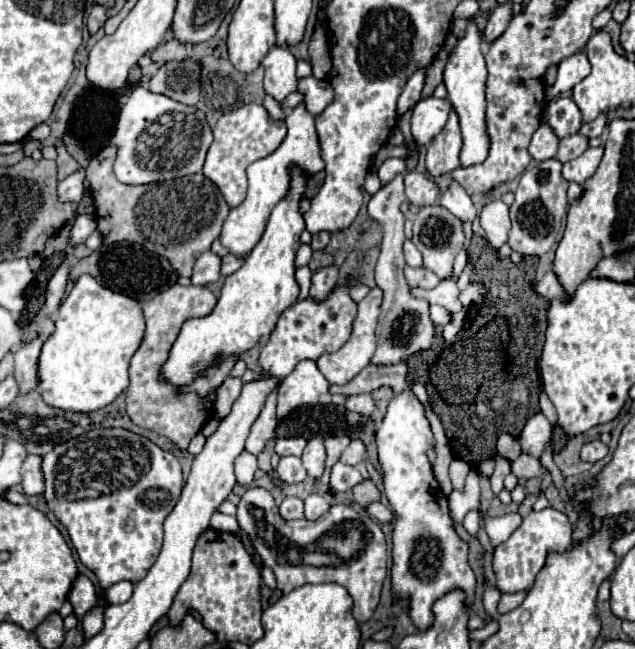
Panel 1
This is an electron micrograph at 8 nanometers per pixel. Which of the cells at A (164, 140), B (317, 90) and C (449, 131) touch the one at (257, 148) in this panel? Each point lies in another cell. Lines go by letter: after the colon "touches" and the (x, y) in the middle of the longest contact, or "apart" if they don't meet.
A: touches (208, 149)
B: apart
C: apart

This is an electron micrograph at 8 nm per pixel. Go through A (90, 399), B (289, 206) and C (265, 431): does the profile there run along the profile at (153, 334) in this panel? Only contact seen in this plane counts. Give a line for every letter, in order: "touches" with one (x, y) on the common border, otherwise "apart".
A: touches (138, 346)
B: touches (174, 342)
C: apart

